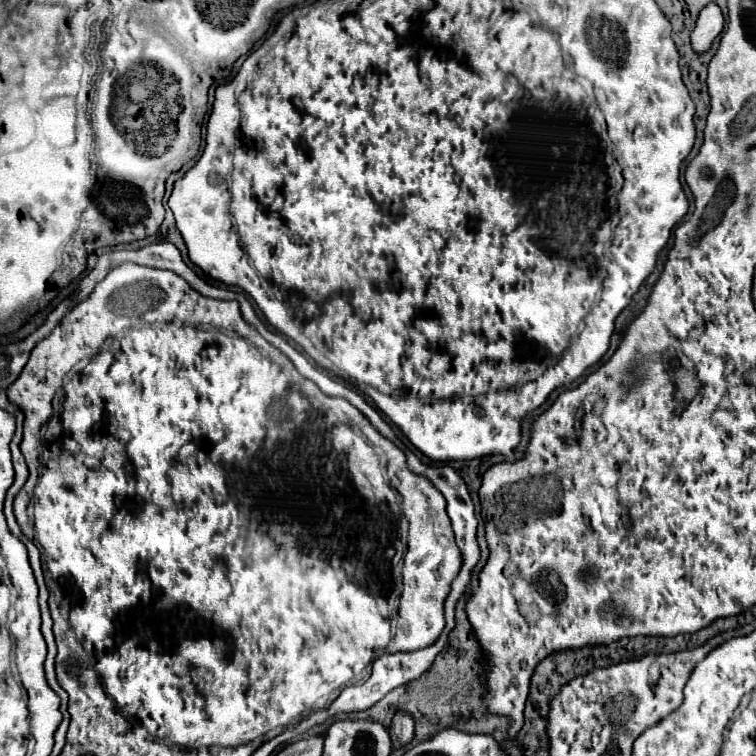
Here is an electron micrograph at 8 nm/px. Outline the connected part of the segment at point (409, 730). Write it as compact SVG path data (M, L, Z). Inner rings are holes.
M399 711L393 717L393 723L389 727L389 735L391 735L391 743L393 749L401 749L405 745L409 745L413 741L413 731L415 731L415 721L411 715L407 715L405 711Z

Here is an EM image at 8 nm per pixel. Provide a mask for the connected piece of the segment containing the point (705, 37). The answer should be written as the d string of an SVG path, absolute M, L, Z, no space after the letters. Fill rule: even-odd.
M711 3L697 17L695 29L691 31L691 49L697 55L703 55L705 51L709 51L713 39L721 33L721 29L723 29L721 9L715 3Z

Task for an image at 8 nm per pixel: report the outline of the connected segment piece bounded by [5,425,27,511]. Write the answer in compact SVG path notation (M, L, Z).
M23 425L17 427L13 439L11 439L11 457L13 457L13 469L15 469L15 483L11 485L11 489L7 491L5 497L5 511L13 511L13 499L19 493L19 489L23 487L23 483L27 481L27 465L25 459L19 451L19 443L21 443L21 433L23 433Z

